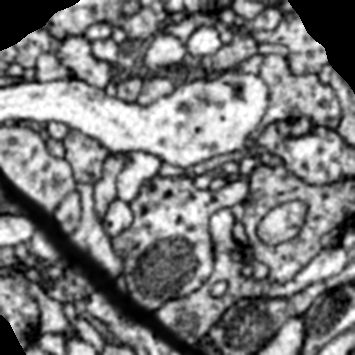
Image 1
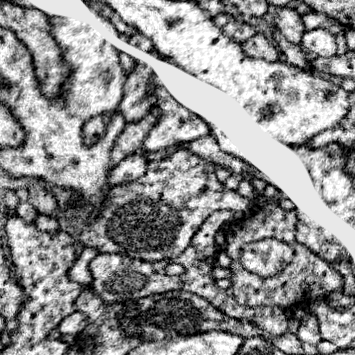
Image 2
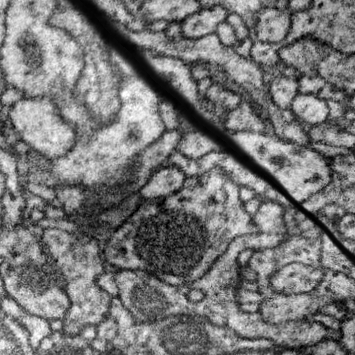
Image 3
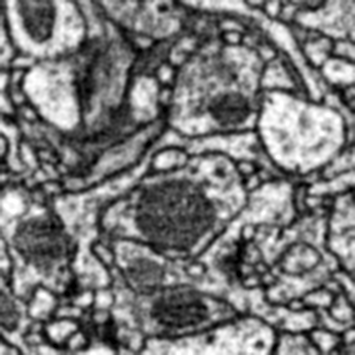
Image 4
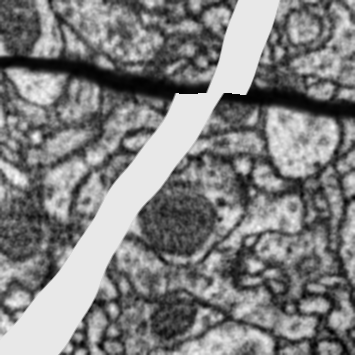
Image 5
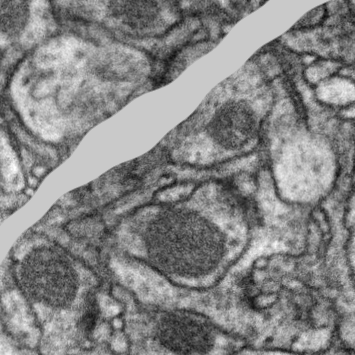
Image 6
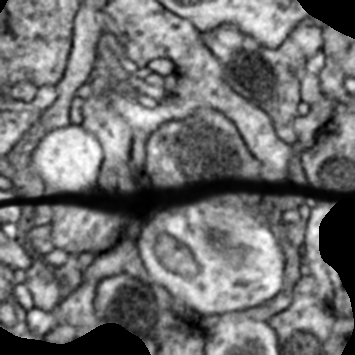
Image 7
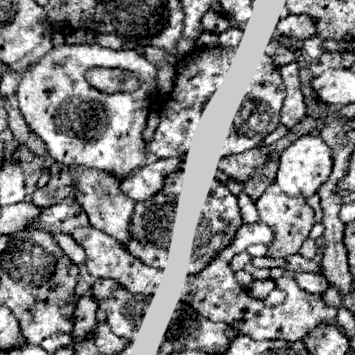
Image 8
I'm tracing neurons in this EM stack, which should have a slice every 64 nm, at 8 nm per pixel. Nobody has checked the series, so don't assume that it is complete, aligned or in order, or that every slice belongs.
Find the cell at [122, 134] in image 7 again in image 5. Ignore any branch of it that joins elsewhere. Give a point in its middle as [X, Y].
[264, 175]

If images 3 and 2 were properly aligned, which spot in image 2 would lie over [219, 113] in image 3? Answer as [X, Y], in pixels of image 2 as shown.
[237, 42]

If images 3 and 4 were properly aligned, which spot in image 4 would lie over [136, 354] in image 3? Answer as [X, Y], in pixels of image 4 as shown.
[130, 326]

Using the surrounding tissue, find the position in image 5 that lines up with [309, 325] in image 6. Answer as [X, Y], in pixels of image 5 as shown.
[295, 310]

